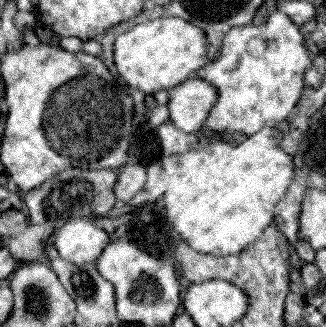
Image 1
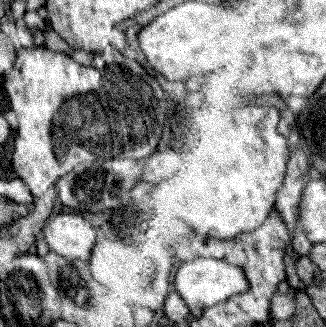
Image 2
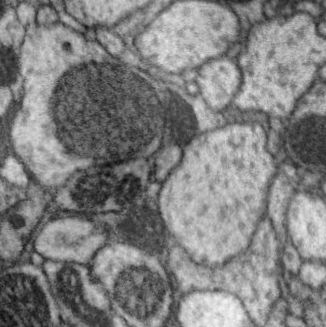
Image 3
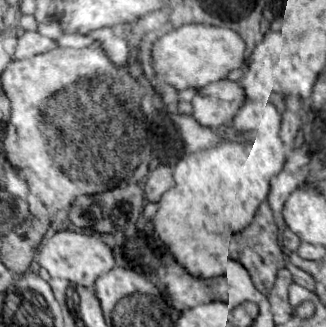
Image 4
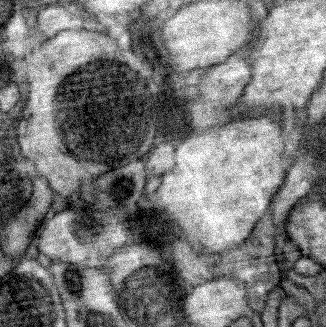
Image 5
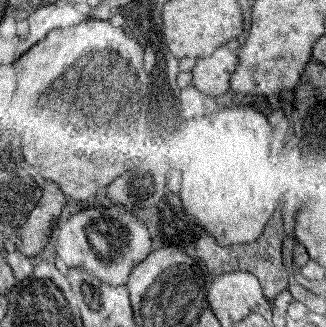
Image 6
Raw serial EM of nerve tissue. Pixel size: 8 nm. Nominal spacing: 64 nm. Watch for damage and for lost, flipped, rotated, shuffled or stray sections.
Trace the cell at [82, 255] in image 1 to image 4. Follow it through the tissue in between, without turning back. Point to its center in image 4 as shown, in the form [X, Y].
[80, 258]

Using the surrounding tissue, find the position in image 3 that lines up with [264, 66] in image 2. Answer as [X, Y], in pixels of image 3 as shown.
[248, 86]

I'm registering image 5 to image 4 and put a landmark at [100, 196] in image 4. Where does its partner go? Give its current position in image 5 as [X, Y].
[101, 175]

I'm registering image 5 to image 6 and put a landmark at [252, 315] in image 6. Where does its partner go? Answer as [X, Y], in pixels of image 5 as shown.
[238, 318]

